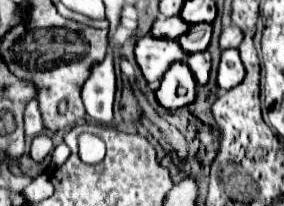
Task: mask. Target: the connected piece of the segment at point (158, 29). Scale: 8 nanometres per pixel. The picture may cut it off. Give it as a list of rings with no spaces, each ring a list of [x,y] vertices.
[[[160,17],[152,25],[152,35],[162,39],[178,39],[188,31],[188,23],[182,17]]]

